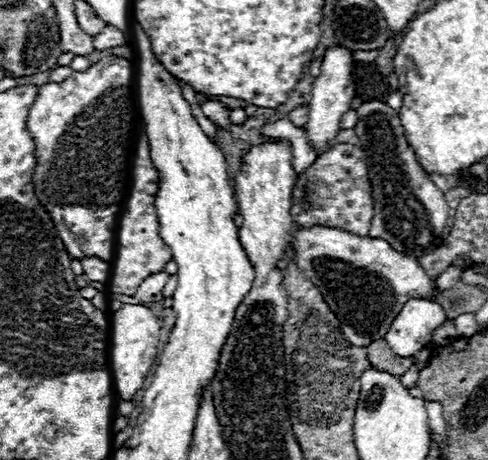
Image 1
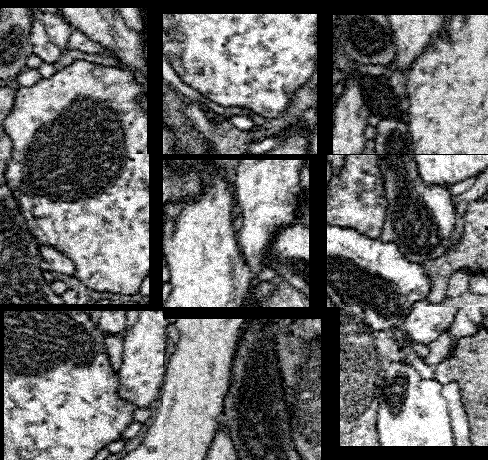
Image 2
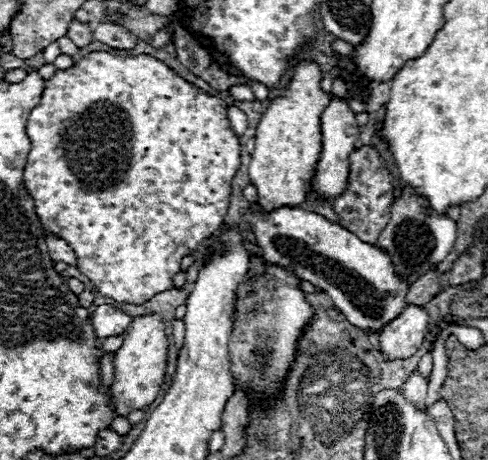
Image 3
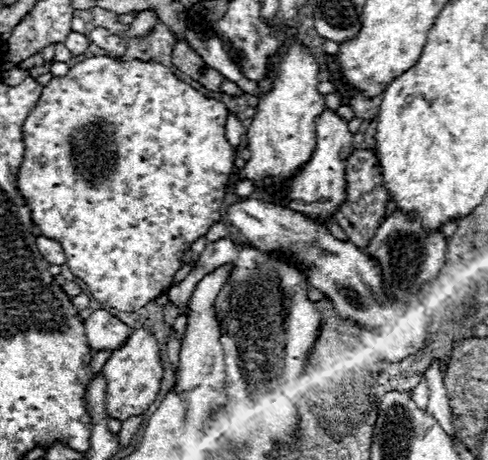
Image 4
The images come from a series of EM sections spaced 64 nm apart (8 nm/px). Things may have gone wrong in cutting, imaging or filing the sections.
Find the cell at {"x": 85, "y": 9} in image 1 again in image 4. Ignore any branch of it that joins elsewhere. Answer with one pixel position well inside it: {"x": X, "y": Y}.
{"x": 78, "y": 43}

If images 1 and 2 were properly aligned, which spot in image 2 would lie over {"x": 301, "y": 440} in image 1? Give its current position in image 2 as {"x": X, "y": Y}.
{"x": 308, "y": 453}

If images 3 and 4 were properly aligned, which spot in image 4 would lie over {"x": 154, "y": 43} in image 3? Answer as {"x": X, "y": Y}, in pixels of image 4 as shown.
{"x": 149, "y": 47}

